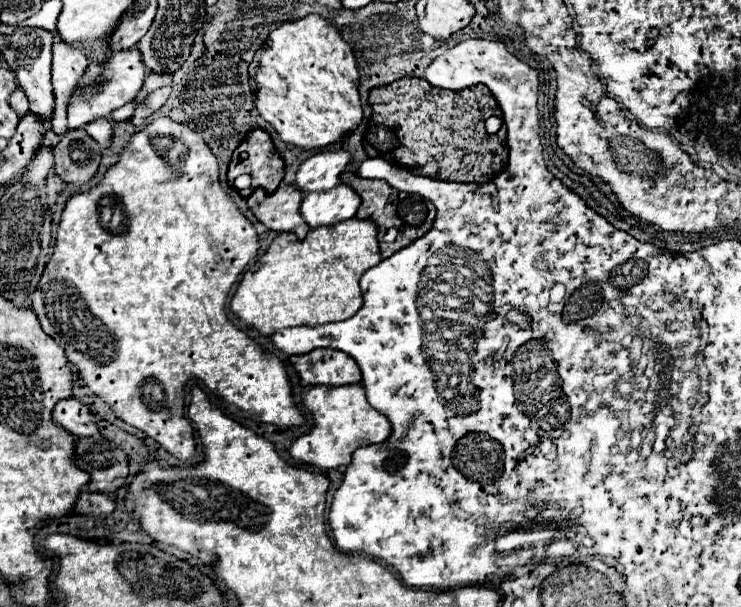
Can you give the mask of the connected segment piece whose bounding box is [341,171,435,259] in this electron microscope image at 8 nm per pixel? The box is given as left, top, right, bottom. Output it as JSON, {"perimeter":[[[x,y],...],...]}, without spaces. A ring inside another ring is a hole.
{"perimeter":[[[345,171],[341,175],[341,183],[349,185],[359,197],[361,197],[361,205],[359,205],[359,211],[357,211],[357,219],[369,219],[369,221],[375,221],[381,229],[381,233],[385,233],[385,229],[393,227],[395,221],[397,221],[397,239],[395,243],[391,245],[385,245],[383,251],[381,251],[381,257],[387,259],[391,253],[397,253],[399,249],[407,247],[411,241],[419,239],[421,235],[425,235],[431,225],[433,225],[433,219],[435,219],[435,207],[431,201],[419,197],[419,195],[411,195],[411,193],[403,193],[403,191],[397,191],[393,187],[389,187],[385,181],[381,179],[363,179],[351,171]],[[397,213],[397,215],[395,215]]]}

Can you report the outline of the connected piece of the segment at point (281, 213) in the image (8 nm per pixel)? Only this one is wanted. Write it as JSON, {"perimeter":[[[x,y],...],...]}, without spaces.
{"perimeter":[[[279,185],[279,189],[273,193],[255,189],[247,199],[251,213],[267,229],[277,233],[293,231],[299,239],[303,239],[309,227],[307,223],[303,223],[303,217],[299,215],[299,203],[301,203],[301,191],[293,185]]]}

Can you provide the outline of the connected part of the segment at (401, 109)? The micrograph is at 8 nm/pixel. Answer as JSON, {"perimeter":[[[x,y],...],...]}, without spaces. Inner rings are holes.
{"perimeter":[[[403,77],[391,85],[375,87],[369,93],[371,105],[371,119],[377,125],[383,125],[395,133],[397,147],[389,153],[389,159],[401,167],[407,167],[415,175],[437,177],[443,181],[469,181],[469,183],[487,183],[489,179],[497,177],[507,165],[507,135],[499,129],[495,135],[489,135],[483,127],[485,119],[491,115],[501,115],[497,101],[489,95],[485,85],[467,87],[461,91],[437,89],[429,85],[425,79],[419,77]]]}

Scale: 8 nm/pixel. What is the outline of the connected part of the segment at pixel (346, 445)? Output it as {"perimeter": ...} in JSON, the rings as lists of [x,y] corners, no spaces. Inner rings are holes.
{"perimeter":[[[363,385],[311,387],[303,395],[303,407],[311,413],[313,427],[291,443],[289,453],[293,459],[309,465],[317,465],[321,469],[337,469],[337,467],[349,465],[351,453],[357,447],[363,447],[369,443],[383,443],[391,433],[389,419],[369,405]]]}

